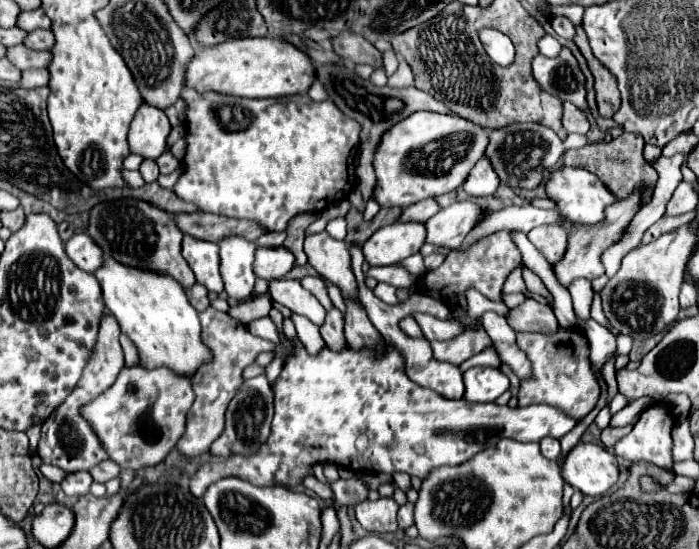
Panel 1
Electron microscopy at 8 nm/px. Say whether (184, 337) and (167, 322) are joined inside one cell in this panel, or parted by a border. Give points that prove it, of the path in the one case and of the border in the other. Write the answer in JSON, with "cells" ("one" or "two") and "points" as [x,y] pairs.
{"cells":"one","points":[[171,337]]}

